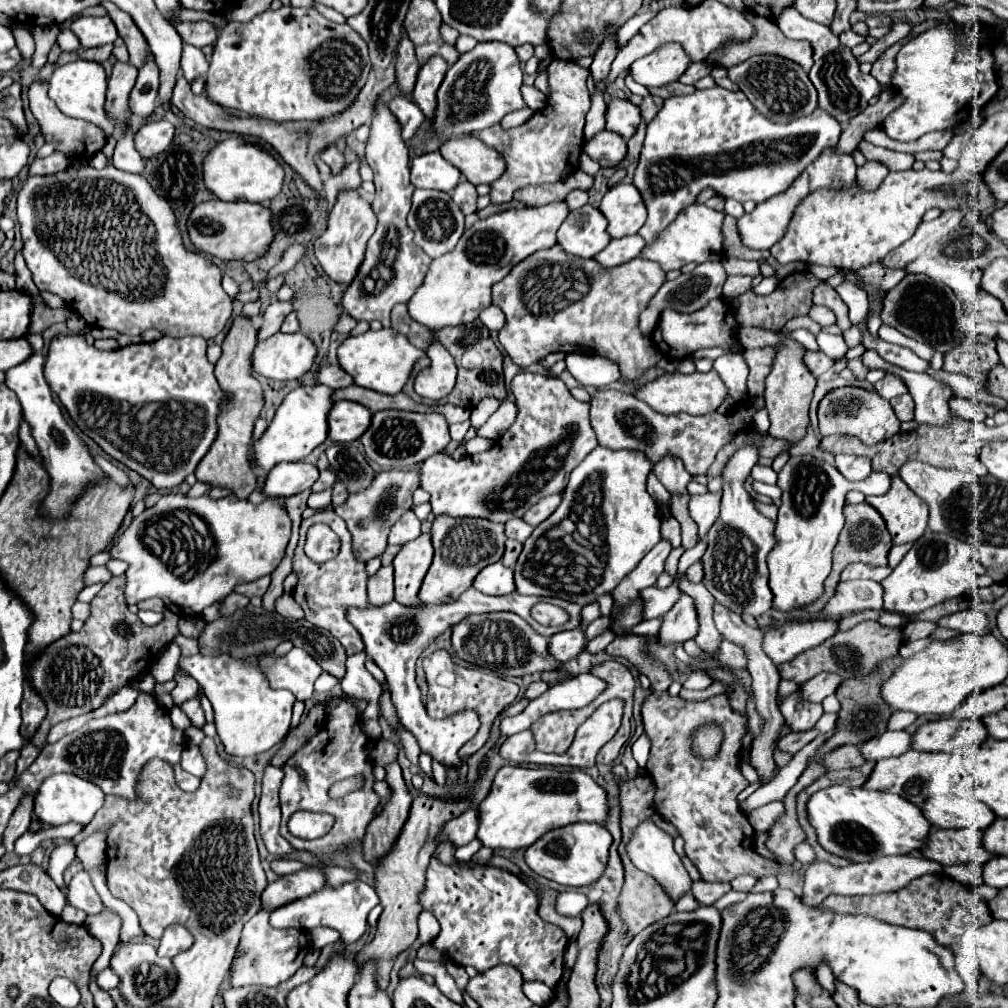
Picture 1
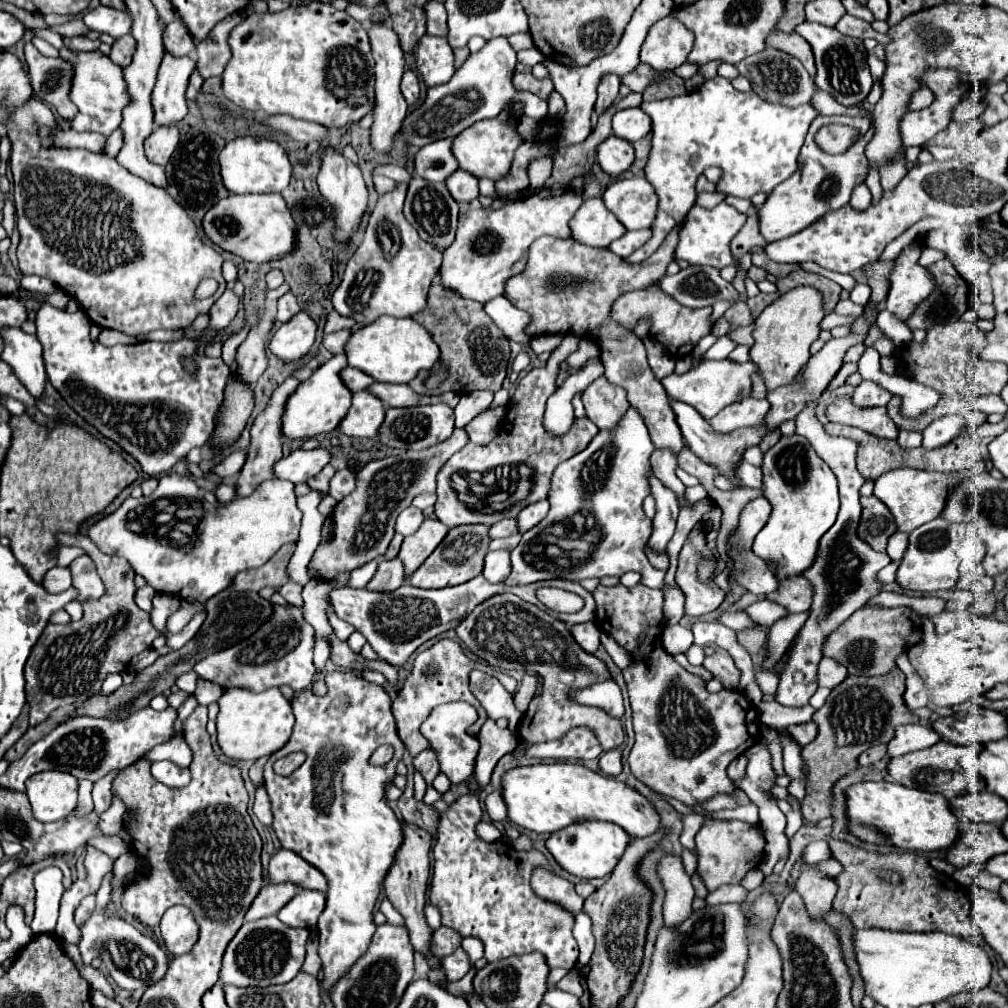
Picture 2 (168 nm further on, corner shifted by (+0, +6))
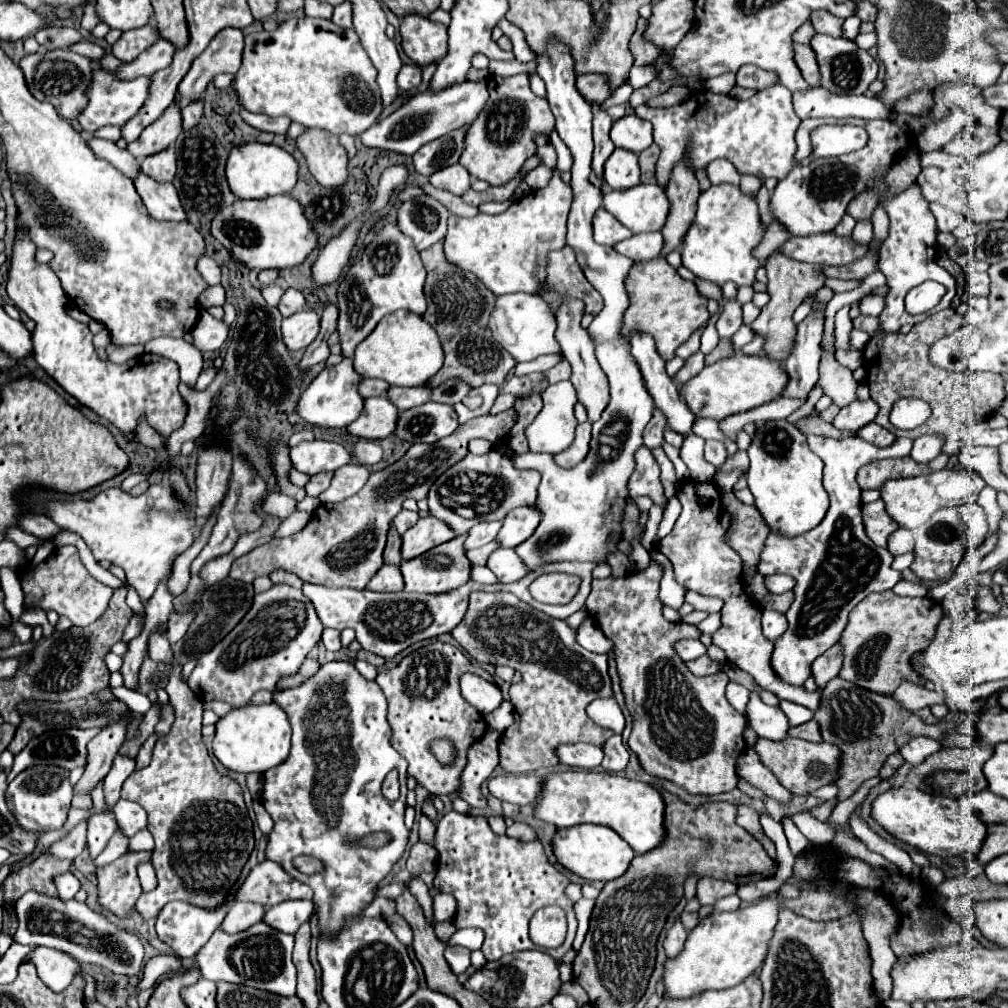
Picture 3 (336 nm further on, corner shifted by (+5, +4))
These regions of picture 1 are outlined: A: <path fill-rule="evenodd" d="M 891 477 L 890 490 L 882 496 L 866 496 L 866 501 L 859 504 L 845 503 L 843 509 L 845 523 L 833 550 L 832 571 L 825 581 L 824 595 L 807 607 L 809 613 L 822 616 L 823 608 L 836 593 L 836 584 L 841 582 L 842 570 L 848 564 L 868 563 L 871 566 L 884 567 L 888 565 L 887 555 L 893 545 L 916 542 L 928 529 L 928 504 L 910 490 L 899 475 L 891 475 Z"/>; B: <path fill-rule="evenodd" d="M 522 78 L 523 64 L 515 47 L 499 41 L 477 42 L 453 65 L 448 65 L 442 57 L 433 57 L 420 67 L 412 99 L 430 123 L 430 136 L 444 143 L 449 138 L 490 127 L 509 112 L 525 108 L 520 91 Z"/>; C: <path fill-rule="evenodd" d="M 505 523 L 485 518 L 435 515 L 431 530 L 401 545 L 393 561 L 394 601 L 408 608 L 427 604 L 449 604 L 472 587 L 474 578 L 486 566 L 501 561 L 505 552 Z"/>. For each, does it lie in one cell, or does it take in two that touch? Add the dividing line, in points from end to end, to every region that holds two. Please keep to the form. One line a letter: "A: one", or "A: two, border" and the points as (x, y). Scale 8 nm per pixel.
A: two, border (866, 502), (876, 510), (885, 523), (885, 528), (893, 544)
B: two, border (449, 65), (436, 93), (435, 116), (430, 123)
C: two, border (429, 532), (430, 543), (433, 549), (432, 559), (417, 594), (423, 604)

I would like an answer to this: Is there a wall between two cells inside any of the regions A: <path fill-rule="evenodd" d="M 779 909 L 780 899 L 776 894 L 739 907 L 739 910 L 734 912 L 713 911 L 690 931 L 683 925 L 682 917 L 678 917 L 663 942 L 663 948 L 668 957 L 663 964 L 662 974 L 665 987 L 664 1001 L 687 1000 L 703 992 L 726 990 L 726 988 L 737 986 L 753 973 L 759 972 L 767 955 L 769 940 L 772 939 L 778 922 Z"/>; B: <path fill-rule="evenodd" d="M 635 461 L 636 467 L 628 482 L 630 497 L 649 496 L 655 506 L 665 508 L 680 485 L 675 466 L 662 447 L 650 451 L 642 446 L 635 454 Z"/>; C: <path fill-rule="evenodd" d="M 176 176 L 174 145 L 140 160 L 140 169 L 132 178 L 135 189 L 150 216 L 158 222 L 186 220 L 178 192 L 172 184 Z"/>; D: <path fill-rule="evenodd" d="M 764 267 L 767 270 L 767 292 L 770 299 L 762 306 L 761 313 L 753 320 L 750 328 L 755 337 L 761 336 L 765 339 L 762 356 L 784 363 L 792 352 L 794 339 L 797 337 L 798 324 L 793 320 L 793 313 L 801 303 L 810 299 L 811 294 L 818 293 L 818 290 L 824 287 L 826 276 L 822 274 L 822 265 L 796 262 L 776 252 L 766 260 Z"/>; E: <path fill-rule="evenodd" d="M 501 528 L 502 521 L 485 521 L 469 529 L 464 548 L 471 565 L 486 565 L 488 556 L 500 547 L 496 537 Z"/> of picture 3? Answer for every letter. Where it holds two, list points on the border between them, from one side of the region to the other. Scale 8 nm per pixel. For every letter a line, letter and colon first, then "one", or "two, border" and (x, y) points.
A: two, border (688, 931), (682, 949), (675, 956), (668, 957)
B: two, border (651, 451), (658, 464), (658, 478), (663, 489), (662, 493), (667, 499)
C: two, border (140, 170), (158, 182), (171, 182)
D: one
E: two, border (495, 539), (480, 546), (466, 551)

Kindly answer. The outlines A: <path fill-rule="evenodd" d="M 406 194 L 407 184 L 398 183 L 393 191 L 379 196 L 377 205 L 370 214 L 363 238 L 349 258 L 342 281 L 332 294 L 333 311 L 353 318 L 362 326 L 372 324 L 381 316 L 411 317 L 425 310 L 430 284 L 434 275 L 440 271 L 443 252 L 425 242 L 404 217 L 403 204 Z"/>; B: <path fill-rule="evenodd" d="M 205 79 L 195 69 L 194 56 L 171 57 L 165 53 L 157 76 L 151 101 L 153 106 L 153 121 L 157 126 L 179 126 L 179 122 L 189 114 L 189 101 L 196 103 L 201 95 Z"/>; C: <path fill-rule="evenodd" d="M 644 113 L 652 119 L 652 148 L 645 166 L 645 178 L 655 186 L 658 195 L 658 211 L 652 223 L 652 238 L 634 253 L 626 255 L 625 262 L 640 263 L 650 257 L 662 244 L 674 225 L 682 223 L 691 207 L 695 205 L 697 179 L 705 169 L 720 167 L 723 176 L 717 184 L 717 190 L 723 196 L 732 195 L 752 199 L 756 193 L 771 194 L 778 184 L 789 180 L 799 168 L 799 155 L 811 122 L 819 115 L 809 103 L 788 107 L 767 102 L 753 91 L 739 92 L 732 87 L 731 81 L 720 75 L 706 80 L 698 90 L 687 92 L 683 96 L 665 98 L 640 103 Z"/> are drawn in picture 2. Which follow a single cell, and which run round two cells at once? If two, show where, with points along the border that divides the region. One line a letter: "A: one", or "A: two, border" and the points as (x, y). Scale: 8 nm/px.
A: one
B: two, border (195, 69), (189, 76), (185, 92), (188, 101)
C: one

